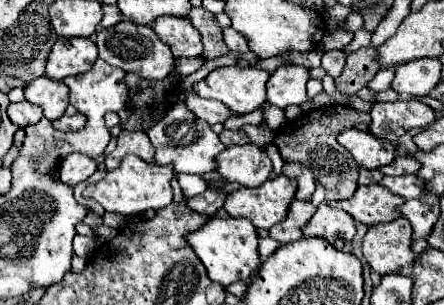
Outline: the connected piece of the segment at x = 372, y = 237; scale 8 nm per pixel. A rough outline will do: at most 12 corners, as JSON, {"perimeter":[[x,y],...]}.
{"perimeter":[[404,216],[368,228],[364,258],[380,276],[410,266]]}

